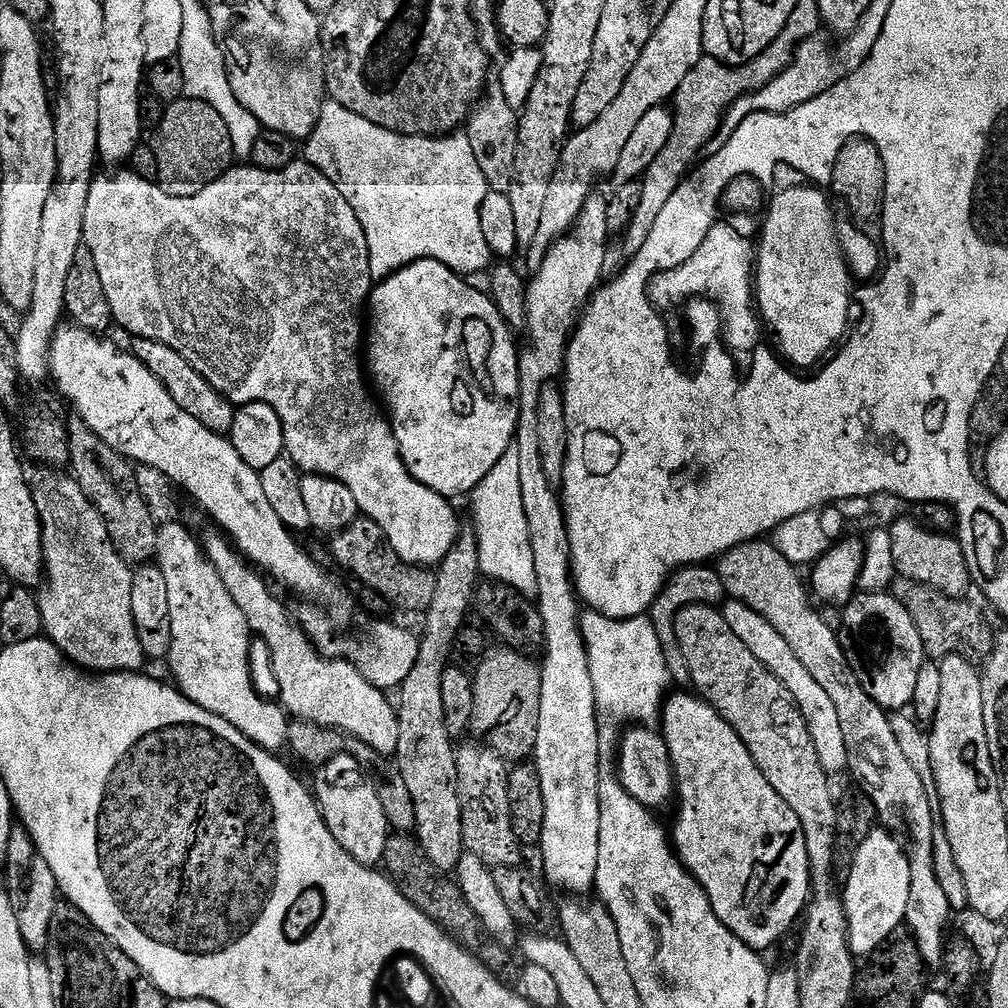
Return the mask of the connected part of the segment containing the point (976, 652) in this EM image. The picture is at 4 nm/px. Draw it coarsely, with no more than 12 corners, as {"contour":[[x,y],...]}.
{"contour":[[896,578],[925,653],[983,662],[994,628],[964,598]]}

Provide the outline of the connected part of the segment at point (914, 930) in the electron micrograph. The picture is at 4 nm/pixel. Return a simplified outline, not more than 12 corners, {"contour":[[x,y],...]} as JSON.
{"contour":[[767,539],[714,564],[830,694],[847,771],[910,862],[904,919],[940,966],[954,916],[934,818],[889,713]]}

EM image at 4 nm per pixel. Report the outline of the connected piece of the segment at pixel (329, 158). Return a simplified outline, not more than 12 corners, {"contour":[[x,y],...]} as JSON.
{"contour":[[325,102],[302,156],[350,202],[379,282],[494,254],[466,134]]}

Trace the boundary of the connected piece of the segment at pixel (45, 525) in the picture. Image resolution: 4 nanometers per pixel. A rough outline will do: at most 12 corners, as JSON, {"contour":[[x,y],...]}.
{"contour":[[37,468],[43,635],[140,672],[133,569],[67,471]]}

